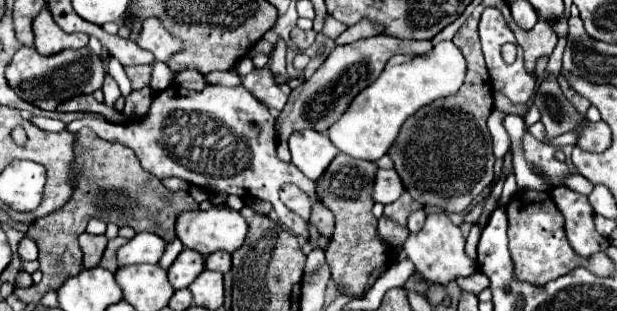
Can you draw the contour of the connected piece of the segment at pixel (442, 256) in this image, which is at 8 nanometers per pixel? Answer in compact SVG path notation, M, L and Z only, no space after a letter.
M443 211L429 213L423 229L407 237L407 241L403 243L403 251L413 261L415 269L423 275L423 279L427 279L429 283L447 285L459 277L469 277L477 271L477 265L465 253L465 239L461 235L461 229L453 225Z

